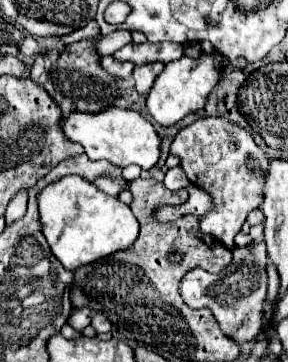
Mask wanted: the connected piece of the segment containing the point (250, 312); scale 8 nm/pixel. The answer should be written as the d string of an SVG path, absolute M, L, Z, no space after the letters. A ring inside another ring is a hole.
M254 243L250 247L236 247L232 255L234 255L232 265L228 265L216 275L200 267L190 269L180 281L180 295L188 307L210 309L224 335L230 337L236 345L244 345L256 339L262 329L266 303L266 263L268 263L266 245Z

